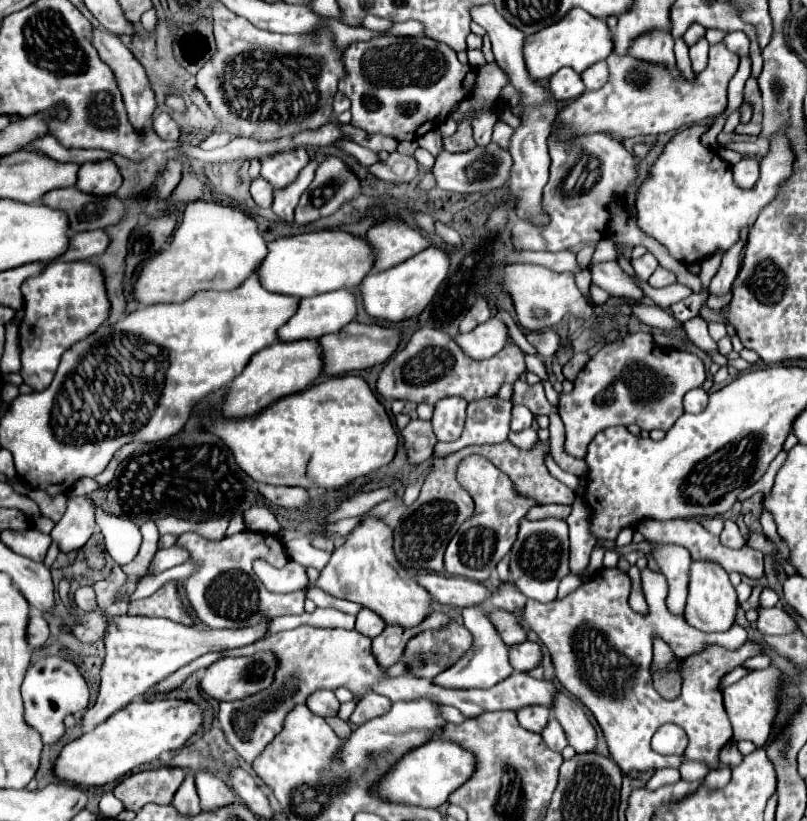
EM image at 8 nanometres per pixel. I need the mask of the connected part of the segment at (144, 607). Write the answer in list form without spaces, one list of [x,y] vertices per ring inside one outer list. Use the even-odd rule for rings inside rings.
[[[165,583],[159,591],[155,591],[151,597],[147,599],[139,599],[139,601],[131,601],[129,603],[129,613],[131,615],[153,615],[153,617],[167,617],[173,619],[177,623],[183,625],[193,625],[191,617],[187,615],[185,607],[179,601],[177,595],[177,583]]]

